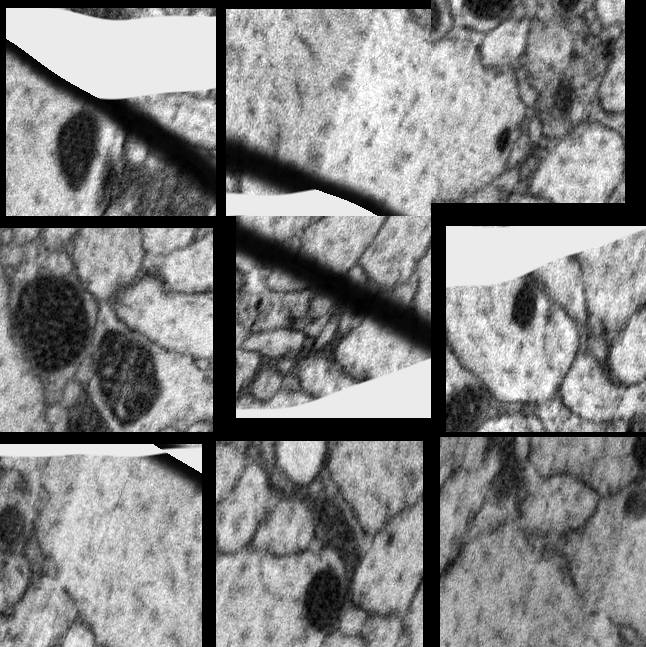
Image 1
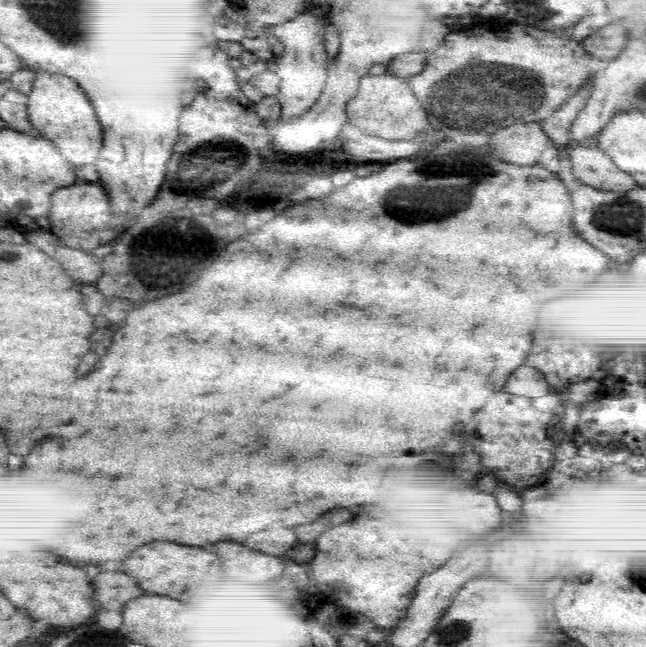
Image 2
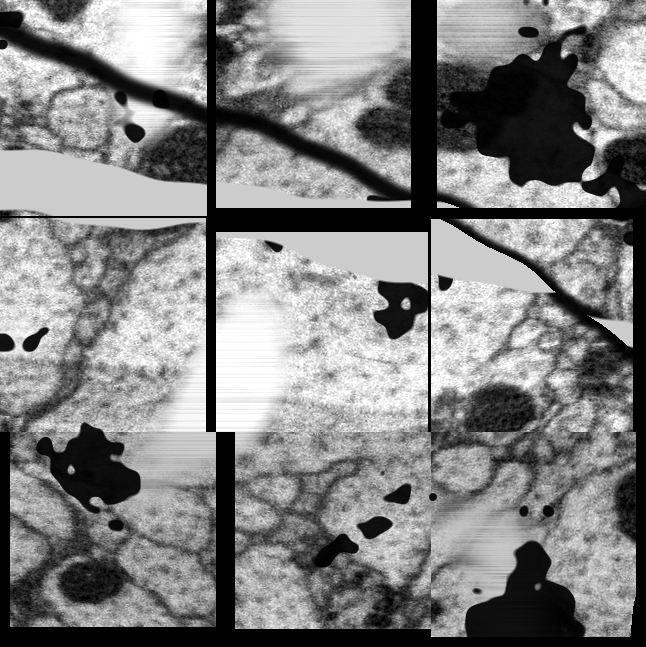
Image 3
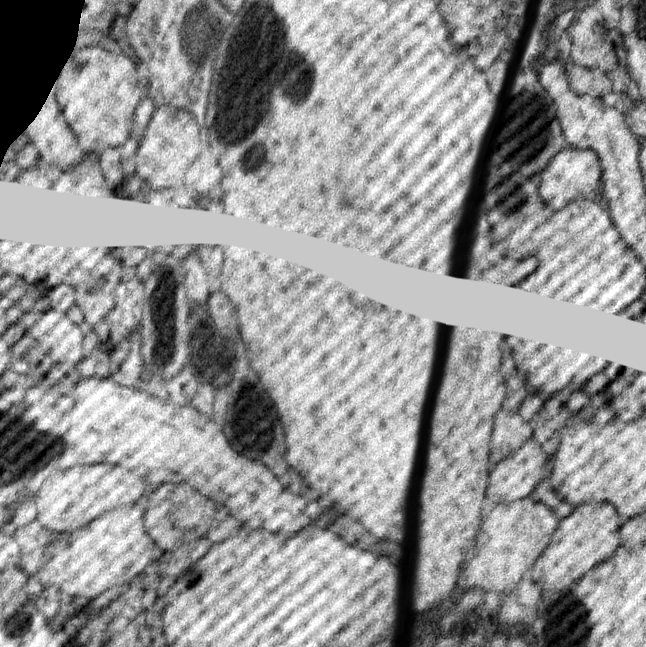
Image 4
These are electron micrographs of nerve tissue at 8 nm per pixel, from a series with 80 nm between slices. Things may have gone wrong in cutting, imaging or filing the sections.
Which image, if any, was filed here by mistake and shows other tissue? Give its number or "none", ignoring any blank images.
none

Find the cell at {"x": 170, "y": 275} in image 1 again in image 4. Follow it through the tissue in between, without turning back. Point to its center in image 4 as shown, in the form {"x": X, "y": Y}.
{"x": 69, "y": 498}

